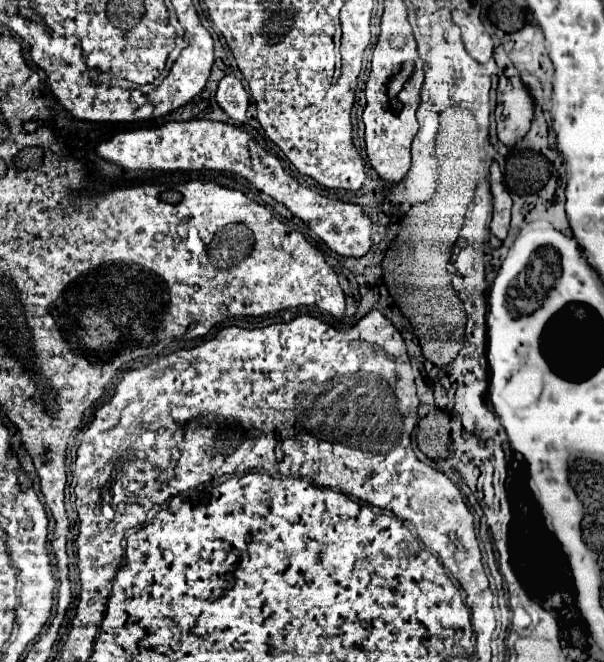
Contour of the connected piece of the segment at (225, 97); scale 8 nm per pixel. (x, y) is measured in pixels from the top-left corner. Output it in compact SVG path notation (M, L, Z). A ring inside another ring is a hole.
M226 75L220 85L218 85L218 105L224 109L224 113L238 121L244 123L246 121L246 111L248 111L248 93L242 85L240 79L236 79L234 75Z

